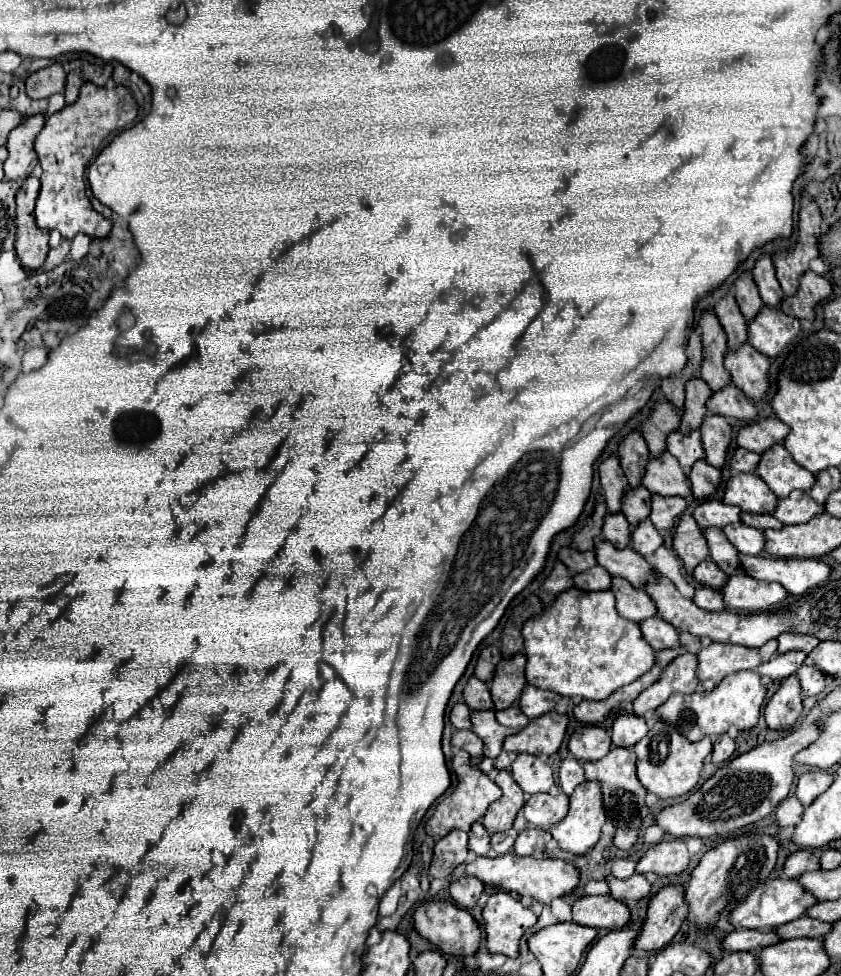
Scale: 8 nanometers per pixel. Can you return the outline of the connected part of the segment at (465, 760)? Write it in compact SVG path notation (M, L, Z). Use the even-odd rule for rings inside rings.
M458 750L454 756L452 756L452 770L456 774L456 788L444 796L442 802L438 802L434 814L430 816L430 820L426 822L426 834L432 836L432 838L442 838L446 836L450 830L454 828L460 828L460 830L470 830L472 822L480 820L486 812L486 808L498 800L502 796L502 790L496 786L496 782L492 782L484 772L480 772L478 768L472 768L470 766L470 756L468 752L464 750Z

